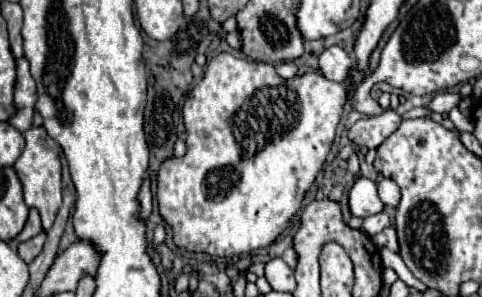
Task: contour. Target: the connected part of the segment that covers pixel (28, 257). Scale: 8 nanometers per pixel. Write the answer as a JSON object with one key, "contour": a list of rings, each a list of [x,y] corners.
{"contour":[[[40,232],[40,234],[38,234],[38,236],[34,236],[32,240],[22,242],[16,250],[18,250],[18,254],[22,256],[22,260],[24,260],[24,262],[32,262],[32,260],[42,252],[44,240],[46,240],[46,234],[44,234],[44,232]]]}

